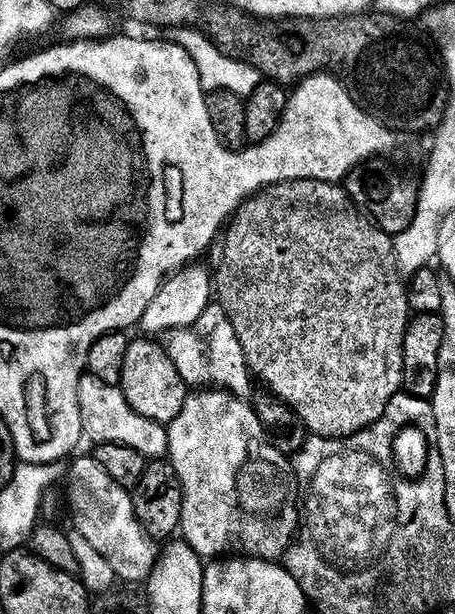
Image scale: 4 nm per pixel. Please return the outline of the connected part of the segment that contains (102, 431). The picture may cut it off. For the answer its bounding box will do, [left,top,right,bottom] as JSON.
[81,376,169,460]

